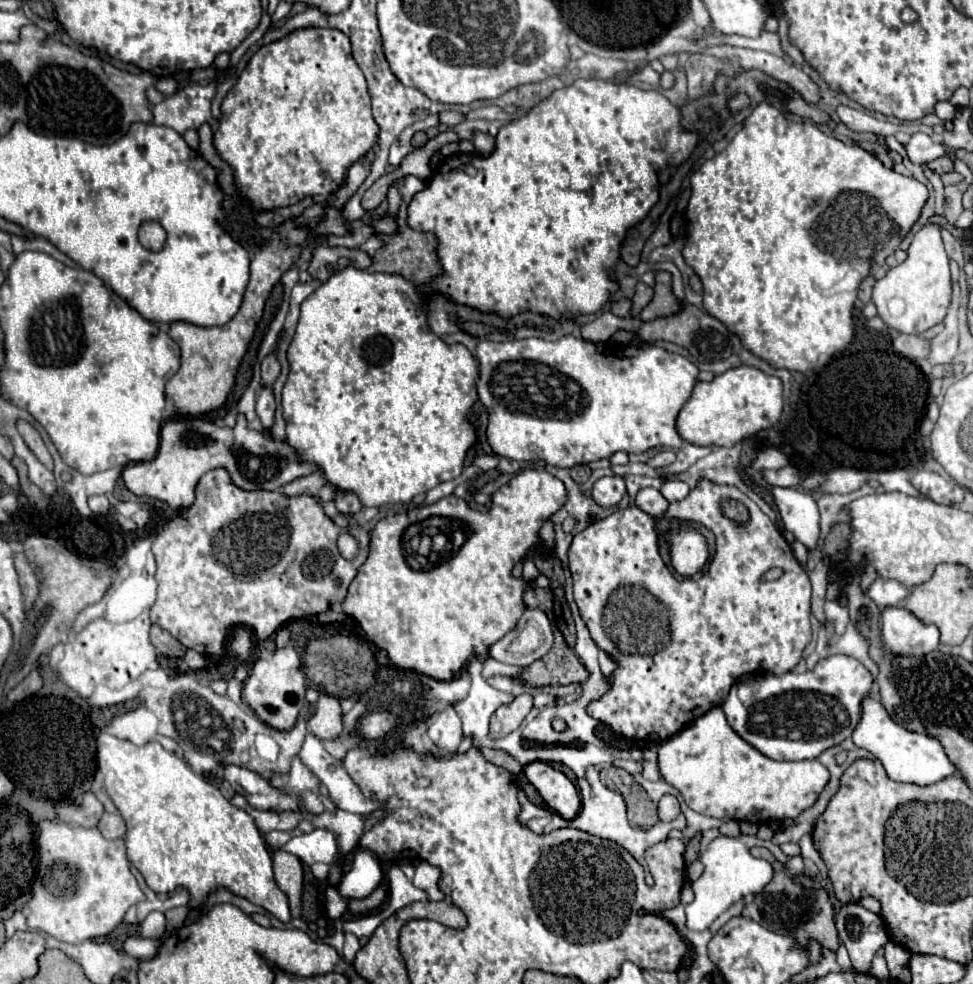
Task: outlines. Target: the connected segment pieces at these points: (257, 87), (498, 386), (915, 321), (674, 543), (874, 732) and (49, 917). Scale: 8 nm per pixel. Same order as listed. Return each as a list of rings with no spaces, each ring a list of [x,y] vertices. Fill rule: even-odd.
[[[300,28],[300,30],[294,30],[294,32],[286,34],[282,40],[276,40],[276,42],[270,42],[270,44],[262,46],[250,58],[250,62],[242,70],[236,86],[226,94],[226,98],[222,102],[220,134],[214,134],[214,146],[216,146],[218,154],[234,168],[236,186],[242,190],[240,194],[244,198],[250,198],[252,204],[258,210],[272,210],[272,208],[296,204],[304,196],[320,194],[326,178],[342,182],[344,176],[346,176],[348,166],[354,164],[356,160],[360,160],[376,144],[376,138],[378,138],[378,124],[374,122],[372,112],[370,112],[370,96],[368,96],[368,90],[366,90],[366,78],[362,76],[362,70],[358,68],[358,64],[356,64],[356,60],[352,56],[350,38],[344,32],[338,32],[334,28]]]
[[[562,336],[556,342],[548,342],[542,338],[506,340],[506,342],[482,340],[476,346],[476,356],[478,356],[478,364],[480,364],[480,402],[488,410],[486,436],[488,436],[488,444],[492,446],[494,454],[498,454],[498,456],[512,458],[512,460],[546,460],[552,466],[572,468],[576,464],[590,464],[598,458],[610,458],[618,450],[640,454],[650,448],[674,448],[674,450],[682,448],[682,438],[678,436],[678,430],[676,430],[676,418],[678,418],[678,412],[682,410],[682,404],[686,404],[686,400],[692,394],[692,388],[698,380],[698,368],[680,354],[666,352],[664,348],[654,346],[654,344],[648,344],[648,346],[620,346],[620,344],[612,344],[612,342],[594,344],[594,342],[578,340],[572,336]]]
[[[928,224],[914,236],[908,258],[874,284],[872,300],[886,326],[902,334],[922,334],[946,318],[952,302],[952,278],[938,226]]]
[[[682,528],[678,532],[670,532],[668,538],[670,538],[670,558],[676,572],[692,576],[708,560],[706,540],[700,532],[692,528]]]
[[[866,696],[862,700],[862,716],[852,732],[852,740],[858,748],[872,752],[884,764],[886,774],[896,782],[912,782],[918,786],[928,786],[956,772],[956,766],[946,758],[946,752],[936,738],[928,734],[908,732],[906,728],[896,724],[886,712],[886,708],[882,708],[882,702],[872,696]]]
[[[42,820],[38,822],[34,842],[38,844],[38,864],[34,884],[30,886],[30,900],[26,904],[28,928],[42,930],[62,942],[80,944],[84,940],[110,934],[122,922],[126,910],[144,900],[144,894],[130,872],[124,840],[106,840],[98,828],[70,826],[62,820]]]

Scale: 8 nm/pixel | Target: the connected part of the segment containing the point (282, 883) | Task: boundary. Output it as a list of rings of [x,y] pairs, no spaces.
[[[280,848],[272,850],[272,864],[274,864],[274,880],[278,888],[288,896],[292,916],[298,918],[302,896],[302,864],[296,856],[290,856]]]

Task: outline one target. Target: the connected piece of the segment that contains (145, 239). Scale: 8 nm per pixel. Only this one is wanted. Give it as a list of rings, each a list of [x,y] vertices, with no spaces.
[[[144,222],[138,232],[140,244],[148,250],[160,250],[166,242],[166,232],[158,222]]]

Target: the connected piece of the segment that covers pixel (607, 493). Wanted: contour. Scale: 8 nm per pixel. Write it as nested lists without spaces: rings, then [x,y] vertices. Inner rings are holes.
[[[604,476],[602,480],[596,480],[592,488],[592,498],[604,508],[616,506],[624,494],[626,494],[626,484],[622,476]]]

